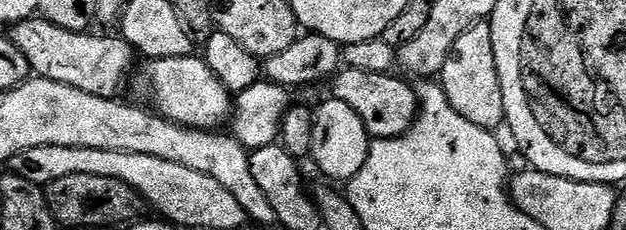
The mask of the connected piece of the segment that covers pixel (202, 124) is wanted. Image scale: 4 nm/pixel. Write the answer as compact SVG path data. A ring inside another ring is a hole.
M205 57L155 58L146 70L146 82L154 97L153 109L169 122L178 126L189 126L191 130L217 131L231 121L234 112L232 91L222 82L212 68L208 68Z

